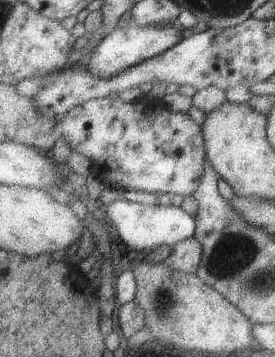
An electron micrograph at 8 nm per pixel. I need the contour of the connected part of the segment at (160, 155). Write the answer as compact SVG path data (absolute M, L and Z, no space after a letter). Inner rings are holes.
M110 97L95 98L68 111L68 114L61 120L60 125L62 128L62 137L68 142L71 152L86 157L86 159L90 161L91 172L107 187L134 191L142 194L179 194L184 198L189 197L196 190L201 172L203 171L203 161L205 159L203 136L201 135L200 127L190 119L186 112L170 113L163 103L157 101L151 102L145 97L133 102L122 102L118 97L116 97L116 99L110 99Z

